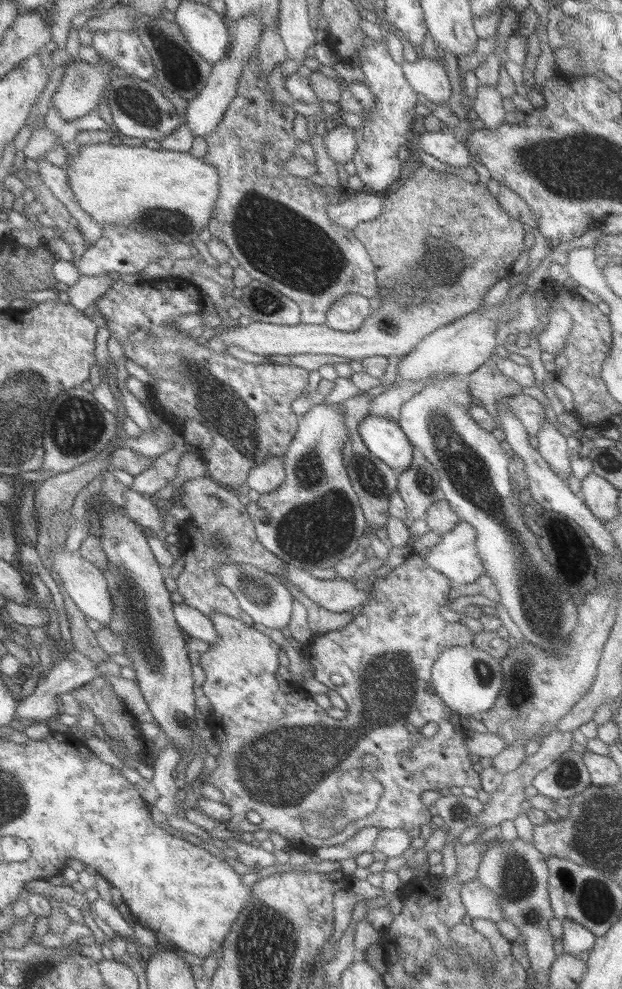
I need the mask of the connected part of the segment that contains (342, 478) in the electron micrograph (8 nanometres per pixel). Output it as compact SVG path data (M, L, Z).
M339 404L312 406L300 417L296 433L284 454L284 482L274 492L260 494L256 502L247 504L258 542L286 565L307 571L334 567L342 558L351 556L361 545L368 524L342 459L342 446L346 438L348 430L343 415L339 412Z

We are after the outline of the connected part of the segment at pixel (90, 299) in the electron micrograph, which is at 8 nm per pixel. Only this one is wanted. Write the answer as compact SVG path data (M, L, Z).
M109 274L80 276L76 284L70 286L67 292L70 305L83 312L91 307L100 296L103 296L113 284Z

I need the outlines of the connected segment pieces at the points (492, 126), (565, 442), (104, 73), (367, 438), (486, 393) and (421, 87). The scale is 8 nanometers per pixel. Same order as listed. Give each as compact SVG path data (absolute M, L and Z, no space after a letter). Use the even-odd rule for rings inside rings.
M478 86L472 106L474 117L482 120L482 124L489 131L496 130L496 126L504 124L510 118L504 110L503 98L496 87Z
M545 422L536 433L538 454L562 480L567 481L572 474L569 439L549 422Z
M100 58L99 63L96 64L88 64L82 60L68 64L65 67L65 74L61 78L60 86L52 94L50 103L58 109L58 113L64 121L78 119L98 108L102 98L106 96L107 86L111 83L111 78L116 73L119 73L117 67L106 58Z
M369 415L367 418L364 418L363 422L360 422L358 429L358 434L360 434L364 446L392 470L400 473L404 469L410 468L410 465L412 465L412 457L414 457L414 447L397 422Z
M491 359L466 378L470 386L470 394L480 400L482 407L496 404L500 398L518 395L522 388L518 382L502 374L498 365Z
M424 56L414 62L405 61L401 68L408 85L418 96L439 105L448 103L452 91L442 63Z

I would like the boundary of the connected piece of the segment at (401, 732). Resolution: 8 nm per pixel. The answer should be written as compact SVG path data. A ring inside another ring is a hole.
M426 547L419 554L414 554L413 558L407 559L403 564L400 564L397 568L392 570L387 570L382 573L377 573L377 581L371 586L370 591L372 595L368 599L368 603L360 607L359 615L352 617L352 621L348 622L344 628L340 630L330 631L317 637L311 639L311 641L304 647L304 656L308 657L310 666L313 667L315 671L316 680L322 682L330 689L335 690L342 698L344 702L348 704L348 715L344 719L334 719L333 717L326 716L325 712L322 712L320 706L313 700L311 695L308 696L297 696L292 691L286 690L281 684L274 678L274 673L278 670L279 661L278 654L280 654L280 645L278 645L274 640L270 639L267 635L254 629L253 626L245 625L244 622L236 620L236 618L230 618L226 614L212 614L210 620L214 623L214 629L218 633L218 642L216 644L210 645L206 652L200 653L200 661L198 666L204 670L204 683L202 683L202 690L206 695L206 698L210 700L210 706L212 706L212 716L214 716L214 722L218 724L218 728L225 732L226 740L222 742L218 748L220 754L217 756L218 767L212 771L212 774L207 778L206 783L219 789L224 795L225 806L230 810L231 813L231 825L236 826L236 829L241 834L244 832L254 833L257 831L267 831L275 832L281 837L284 837L288 841L289 846L294 850L305 851L312 853L314 848L332 846L332 844L341 844L346 842L355 836L362 828L372 826L373 828L380 828L382 830L395 830L401 829L407 833L410 839L416 839L419 837L422 825L428 825L431 822L431 814L428 813L427 809L421 805L420 795L426 791L439 791L441 789L451 789L452 787L464 788L468 786L473 788L475 791L479 791L481 784L481 776L473 770L473 764L469 758L469 753L464 745L464 734L465 731L461 728L457 728L450 722L450 718L454 715L452 710L444 704L434 694L432 690L432 676L431 676L431 666L434 661L438 659L438 655L444 650L452 646L468 646L468 644L473 644L472 638L473 633L466 624L461 620L456 621L456 623L451 623L447 621L440 615L440 612L448 607L448 594L452 590L451 582L443 574L432 570L428 567L427 555L429 548ZM432 723L438 724L438 731L431 737L424 737L420 732L412 732L408 726L414 726L414 728L421 729L425 724ZM367 755L372 756L378 763L378 768L371 768L363 762L363 757ZM350 769L365 769L372 772L372 775L381 783L383 787L383 794L380 798L379 804L375 809L373 814L366 816L365 818L360 818L355 822L350 822L340 833L327 832L325 837L318 837L314 840L314 837L308 835L301 828L301 816L312 812L312 788L316 786L314 780L316 778L326 778L328 774L332 772L342 772L348 771ZM248 812L256 812L262 817L262 822L260 824L250 824L246 819L246 814Z

